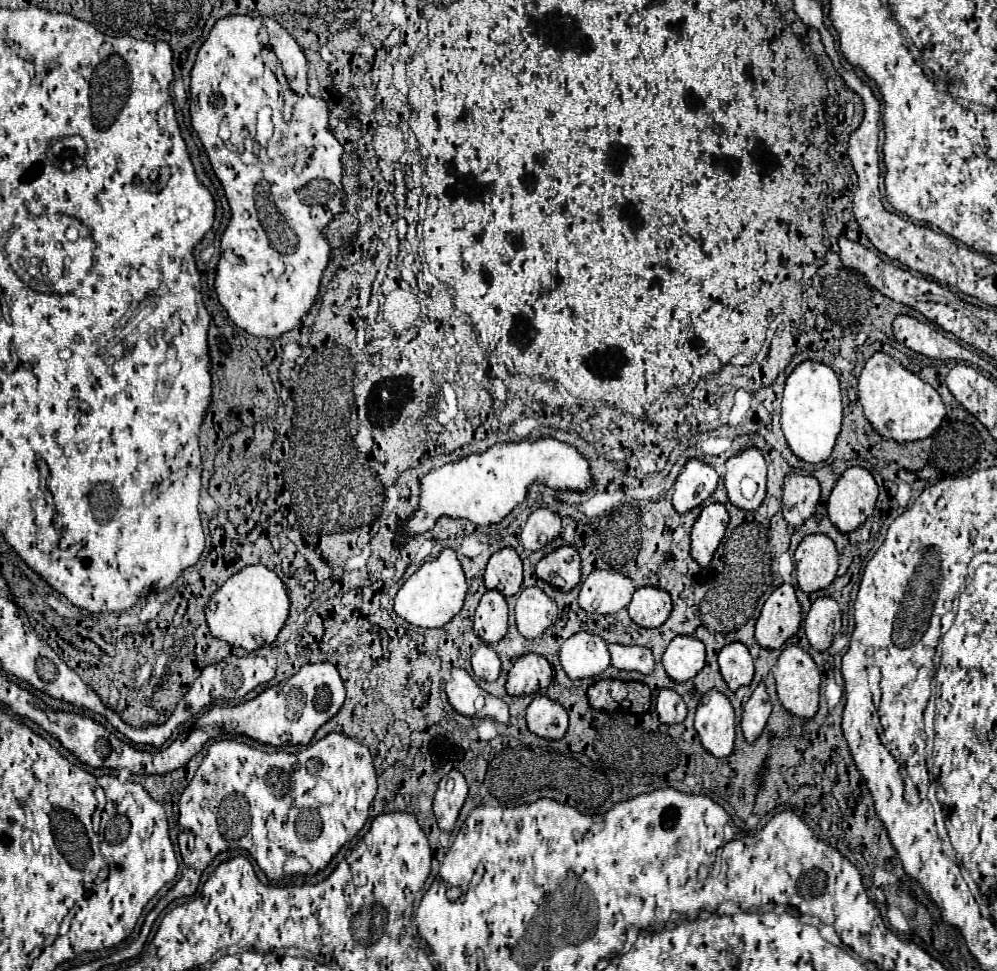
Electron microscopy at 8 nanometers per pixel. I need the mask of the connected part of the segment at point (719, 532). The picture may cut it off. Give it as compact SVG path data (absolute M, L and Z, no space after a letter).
M710 503L702 507L690 533L690 555L698 565L706 567L710 563L716 547L724 537L726 525L728 511L722 503Z

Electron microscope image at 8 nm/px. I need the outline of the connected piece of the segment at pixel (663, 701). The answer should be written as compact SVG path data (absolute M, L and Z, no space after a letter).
M662 689L656 699L656 711L662 723L682 723L686 719L686 703L672 689Z

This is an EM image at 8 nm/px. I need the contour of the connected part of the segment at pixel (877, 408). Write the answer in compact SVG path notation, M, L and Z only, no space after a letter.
M878 351L874 353L860 377L858 377L858 399L864 407L866 419L874 425L874 429L888 439L906 443L906 441L918 441L928 437L932 431L936 431L944 419L944 403L938 395L938 391L924 383L920 377L904 369L898 361L894 361L890 355Z

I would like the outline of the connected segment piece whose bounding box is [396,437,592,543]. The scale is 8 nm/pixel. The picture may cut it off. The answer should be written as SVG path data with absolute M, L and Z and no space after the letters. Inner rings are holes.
M542 437L534 443L500 443L490 447L482 455L468 455L456 463L432 469L420 483L420 509L412 519L400 521L400 531L396 535L398 543L412 539L416 533L424 533L434 527L436 519L442 515L466 517L476 525L490 525L504 519L518 503L524 501L528 487L538 481L554 489L584 491L592 483L588 461L576 451L576 447ZM406 531L406 537L402 537Z

